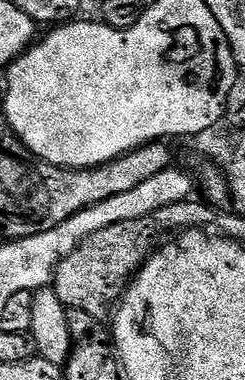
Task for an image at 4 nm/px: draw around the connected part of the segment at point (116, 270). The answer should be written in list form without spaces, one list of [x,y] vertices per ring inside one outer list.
[[[196,201],[170,204],[141,218],[110,224],[110,228],[102,228],[102,232],[94,232],[94,236],[86,236],[86,240],[82,240],[82,244],[58,264],[51,284],[58,300],[62,300],[69,310],[107,319],[152,254],[169,240],[187,231],[207,227],[207,222],[215,220],[217,211],[203,201]]]

